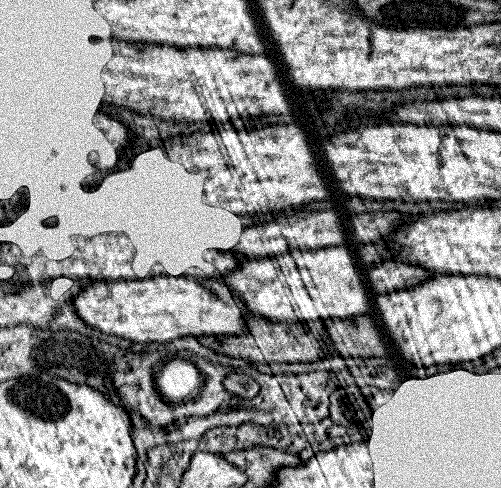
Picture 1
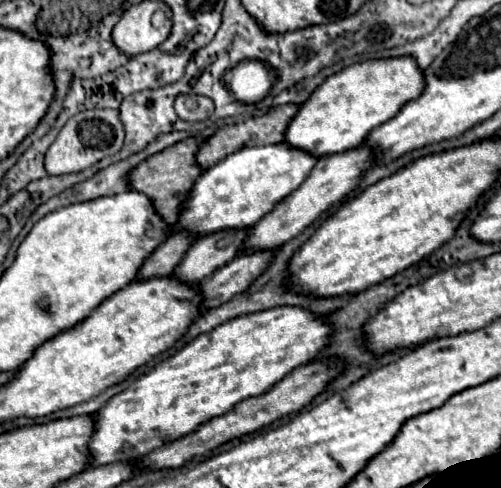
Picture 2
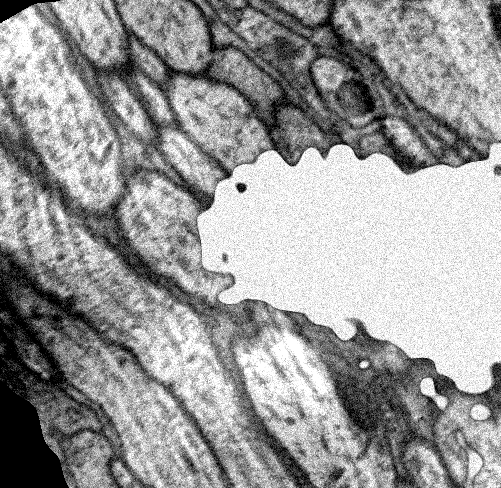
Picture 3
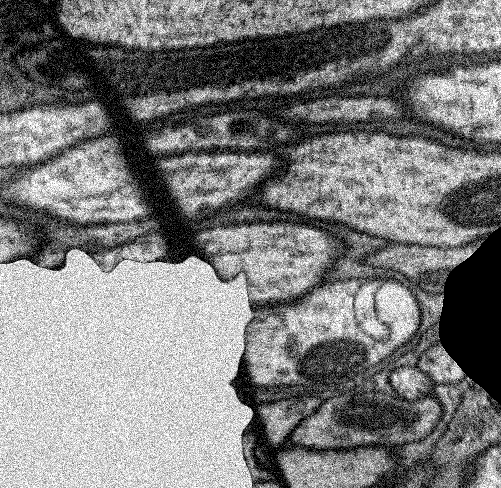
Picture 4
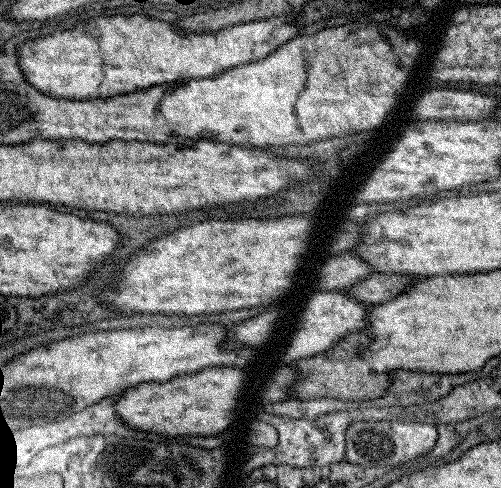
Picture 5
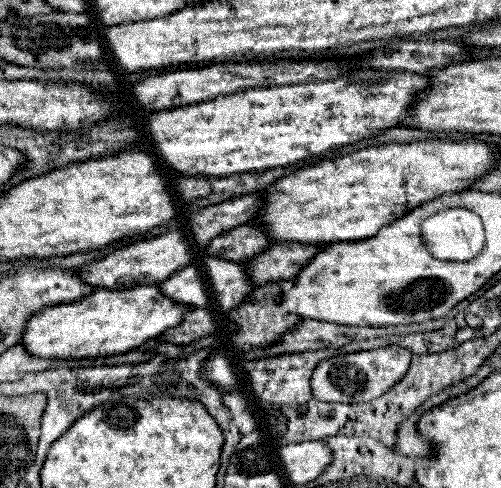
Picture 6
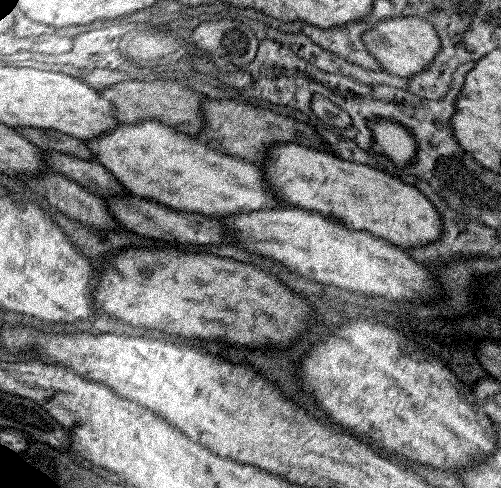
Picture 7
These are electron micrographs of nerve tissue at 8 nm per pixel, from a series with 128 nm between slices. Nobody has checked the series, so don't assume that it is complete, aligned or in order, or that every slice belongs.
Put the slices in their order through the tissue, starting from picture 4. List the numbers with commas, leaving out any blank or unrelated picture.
4, 6, 2, 5, 1, 7, 3

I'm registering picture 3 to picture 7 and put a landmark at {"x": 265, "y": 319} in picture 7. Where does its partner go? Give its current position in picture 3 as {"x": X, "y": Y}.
{"x": 255, "y": 328}

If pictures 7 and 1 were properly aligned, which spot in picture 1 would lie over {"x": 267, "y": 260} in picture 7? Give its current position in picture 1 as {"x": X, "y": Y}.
{"x": 254, "y": 216}

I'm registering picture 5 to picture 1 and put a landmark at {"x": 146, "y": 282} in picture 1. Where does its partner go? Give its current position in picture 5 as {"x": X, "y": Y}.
{"x": 215, "y": 375}

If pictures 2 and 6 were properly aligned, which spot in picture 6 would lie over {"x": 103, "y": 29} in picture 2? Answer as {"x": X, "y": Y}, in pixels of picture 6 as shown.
{"x": 309, "y": 480}

